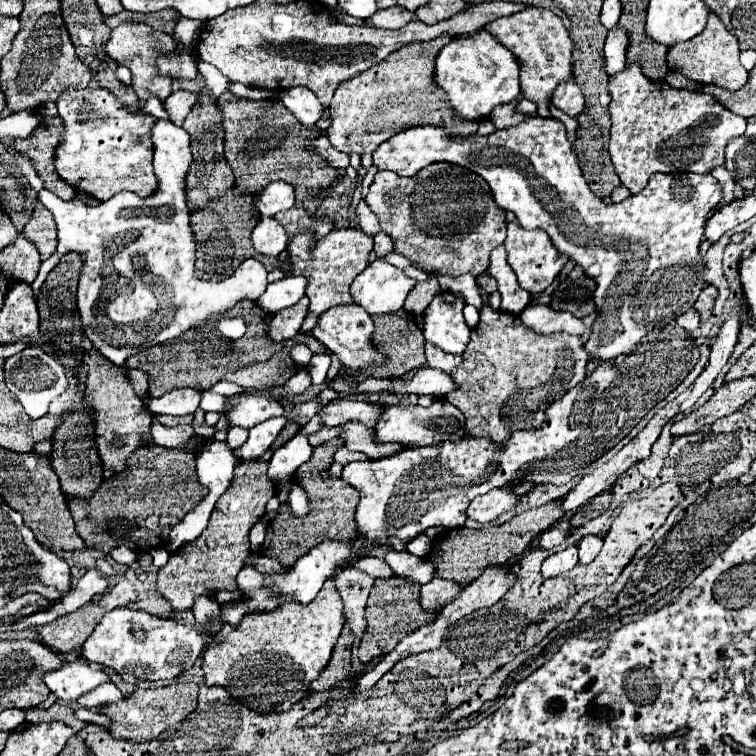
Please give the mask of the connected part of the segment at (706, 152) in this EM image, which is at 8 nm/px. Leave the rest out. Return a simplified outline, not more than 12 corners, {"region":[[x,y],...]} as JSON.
{"region":[[610,76],[608,152],[638,194],[652,174],[724,164],[746,118],[716,98]]}

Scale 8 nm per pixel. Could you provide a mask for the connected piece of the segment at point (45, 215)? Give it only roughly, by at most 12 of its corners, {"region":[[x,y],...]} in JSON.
{"region":[[40,202],[24,228],[42,260],[56,252],[56,222]]}

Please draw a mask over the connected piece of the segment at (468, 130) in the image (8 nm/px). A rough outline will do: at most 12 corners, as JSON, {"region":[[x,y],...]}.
{"region":[[442,34],[344,80],[330,102],[336,150],[372,154],[420,124],[480,122],[434,82]]}

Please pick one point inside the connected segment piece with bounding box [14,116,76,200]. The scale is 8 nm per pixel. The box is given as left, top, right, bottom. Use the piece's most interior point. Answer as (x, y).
(40, 145)

